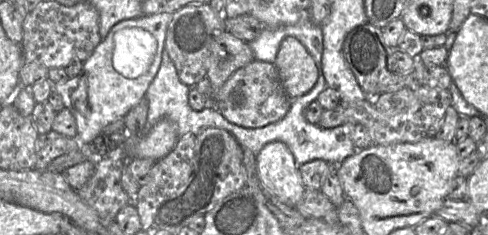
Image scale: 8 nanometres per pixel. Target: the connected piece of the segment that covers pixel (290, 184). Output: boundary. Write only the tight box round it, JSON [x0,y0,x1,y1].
[256,141,307,208]

